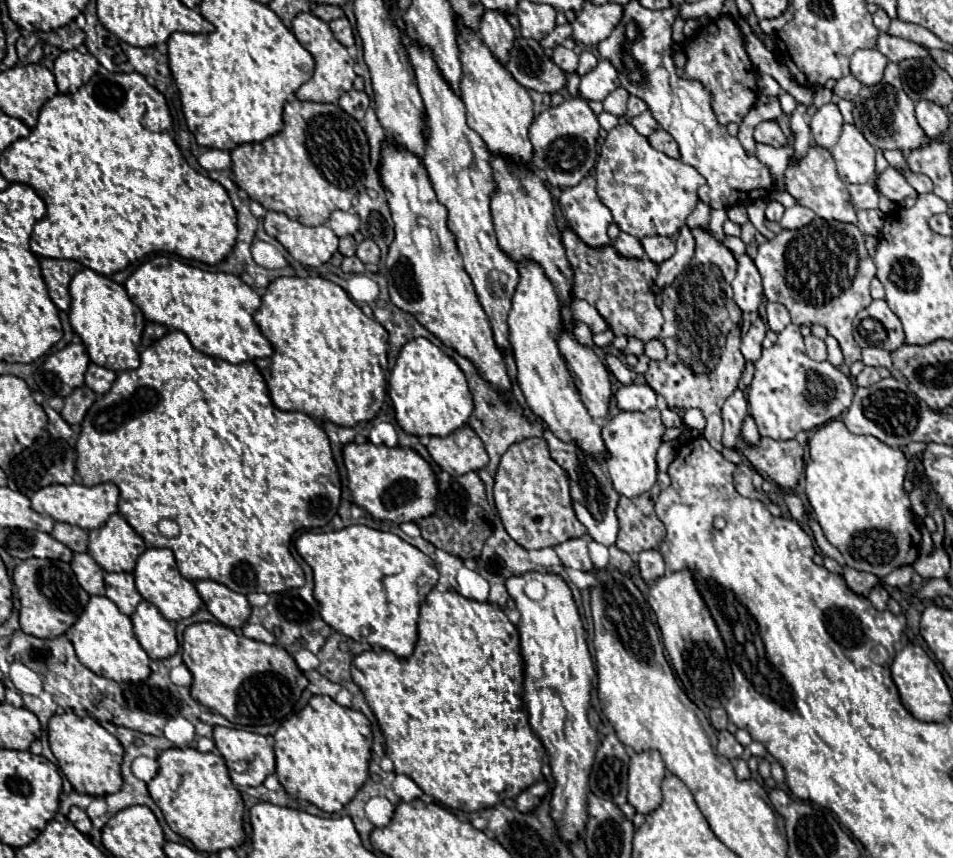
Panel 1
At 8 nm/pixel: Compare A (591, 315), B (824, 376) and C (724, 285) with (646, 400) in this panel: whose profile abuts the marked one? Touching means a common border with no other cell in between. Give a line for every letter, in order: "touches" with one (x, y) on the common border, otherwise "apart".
A: apart
B: apart
C: touches (650, 387)

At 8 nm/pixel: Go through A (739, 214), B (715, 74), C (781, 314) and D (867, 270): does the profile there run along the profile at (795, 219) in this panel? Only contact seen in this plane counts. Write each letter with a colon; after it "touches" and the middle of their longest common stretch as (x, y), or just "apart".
A: apart
B: apart
C: apart
D: touches (800, 227)

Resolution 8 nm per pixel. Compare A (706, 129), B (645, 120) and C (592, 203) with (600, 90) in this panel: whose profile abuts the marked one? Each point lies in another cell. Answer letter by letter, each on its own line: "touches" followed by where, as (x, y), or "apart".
A: touches (614, 68)
B: apart
C: apart

